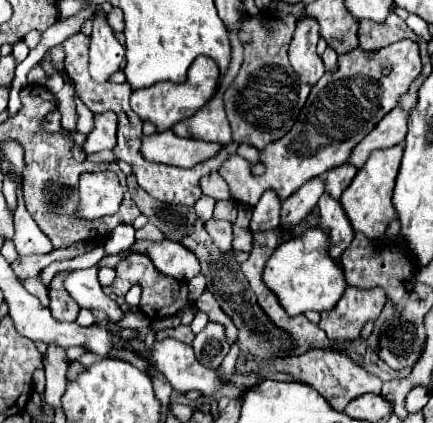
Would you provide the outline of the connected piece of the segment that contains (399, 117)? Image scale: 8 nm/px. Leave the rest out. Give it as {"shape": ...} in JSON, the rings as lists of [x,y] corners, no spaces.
{"shape":[[[394,108],[394,112],[390,112],[390,116],[386,116],[386,120],[382,120],[382,124],[378,124],[378,128],[374,128],[374,132],[370,132],[370,136],[362,140],[362,144],[358,144],[358,148],[354,148],[350,162],[356,168],[362,168],[372,150],[400,144],[406,138],[406,132],[408,132],[408,112],[404,108]]]}

